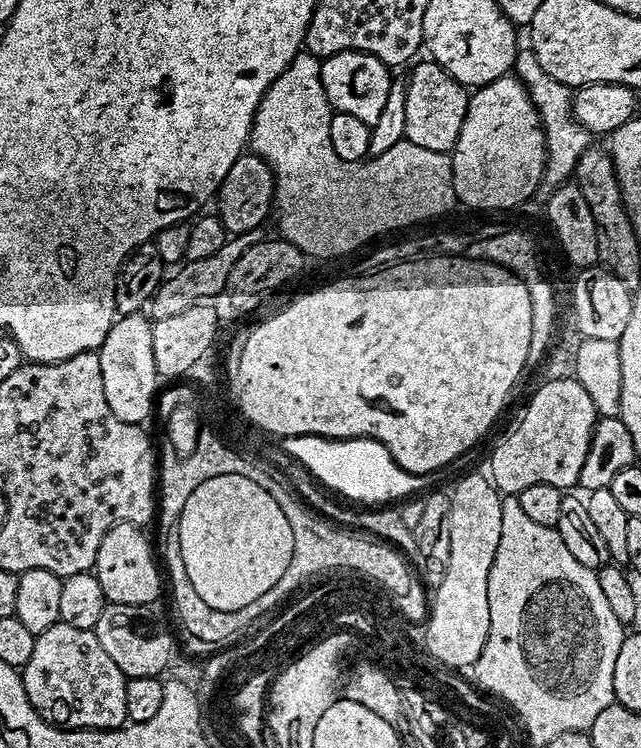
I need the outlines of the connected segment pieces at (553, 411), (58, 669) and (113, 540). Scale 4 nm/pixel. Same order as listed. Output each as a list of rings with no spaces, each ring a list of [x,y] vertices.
[[[569,378],[567,380],[549,380],[543,381],[544,385],[537,390],[532,396],[532,401],[528,404],[528,409],[524,412],[524,417],[520,420],[520,425],[497,446],[492,452],[492,472],[490,471],[490,479],[497,489],[504,494],[519,494],[522,490],[526,490],[526,486],[534,486],[538,482],[546,482],[550,486],[558,486],[561,490],[568,490],[573,486],[579,485],[580,475],[582,474],[582,462],[586,462],[586,454],[590,450],[590,442],[592,441],[592,431],[596,428],[596,421],[598,419],[598,413],[594,402],[590,400],[590,394],[586,394],[586,390],[582,390],[582,386],[575,378]]]
[[[58,623],[50,626],[50,630],[39,632],[34,642],[34,651],[30,654],[30,662],[26,662],[22,675],[26,698],[30,698],[30,706],[34,706],[36,713],[56,728],[107,730],[123,728],[129,723],[126,714],[128,680],[122,674],[122,670],[114,666],[114,661],[106,655],[106,650],[102,650],[96,633],[91,628],[79,628]]]
[[[116,524],[109,532],[106,534],[106,538],[102,538],[102,546],[98,546],[98,558],[96,559],[96,566],[94,569],[94,574],[98,578],[98,582],[102,586],[102,590],[104,591],[104,599],[109,604],[134,604],[137,606],[143,606],[143,604],[152,604],[156,599],[160,596],[160,576],[162,580],[162,572],[158,567],[158,560],[152,557],[152,548],[148,545],[148,540],[143,536],[141,529],[134,524]]]

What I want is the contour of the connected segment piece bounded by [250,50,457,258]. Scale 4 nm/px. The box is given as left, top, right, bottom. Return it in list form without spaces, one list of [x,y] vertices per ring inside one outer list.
[[[304,50],[268,87],[252,123],[251,151],[272,167],[272,179],[276,181],[274,212],[280,215],[279,235],[298,246],[305,257],[344,256],[383,232],[392,232],[419,220],[432,220],[457,203],[449,153],[426,150],[402,139],[390,146],[386,154],[365,159],[352,167],[345,166],[338,154],[334,154],[334,146],[330,146],[330,130],[325,120],[329,112],[330,105],[320,81],[320,60]]]

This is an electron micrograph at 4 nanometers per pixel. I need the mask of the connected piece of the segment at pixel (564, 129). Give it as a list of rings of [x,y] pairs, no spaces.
[[[524,46],[517,51],[514,75],[527,89],[528,97],[540,115],[540,127],[544,129],[544,148],[548,153],[544,159],[544,173],[540,179],[538,196],[541,201],[547,202],[553,190],[575,173],[580,155],[590,146],[590,134],[571,113],[573,89],[558,82],[558,78],[550,78],[550,74],[542,70],[531,47]]]

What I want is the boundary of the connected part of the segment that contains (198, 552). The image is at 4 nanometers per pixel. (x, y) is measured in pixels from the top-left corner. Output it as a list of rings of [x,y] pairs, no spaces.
[[[222,474],[190,494],[178,521],[182,560],[198,595],[215,610],[236,611],[270,590],[294,554],[294,534],[282,506],[250,478]]]

